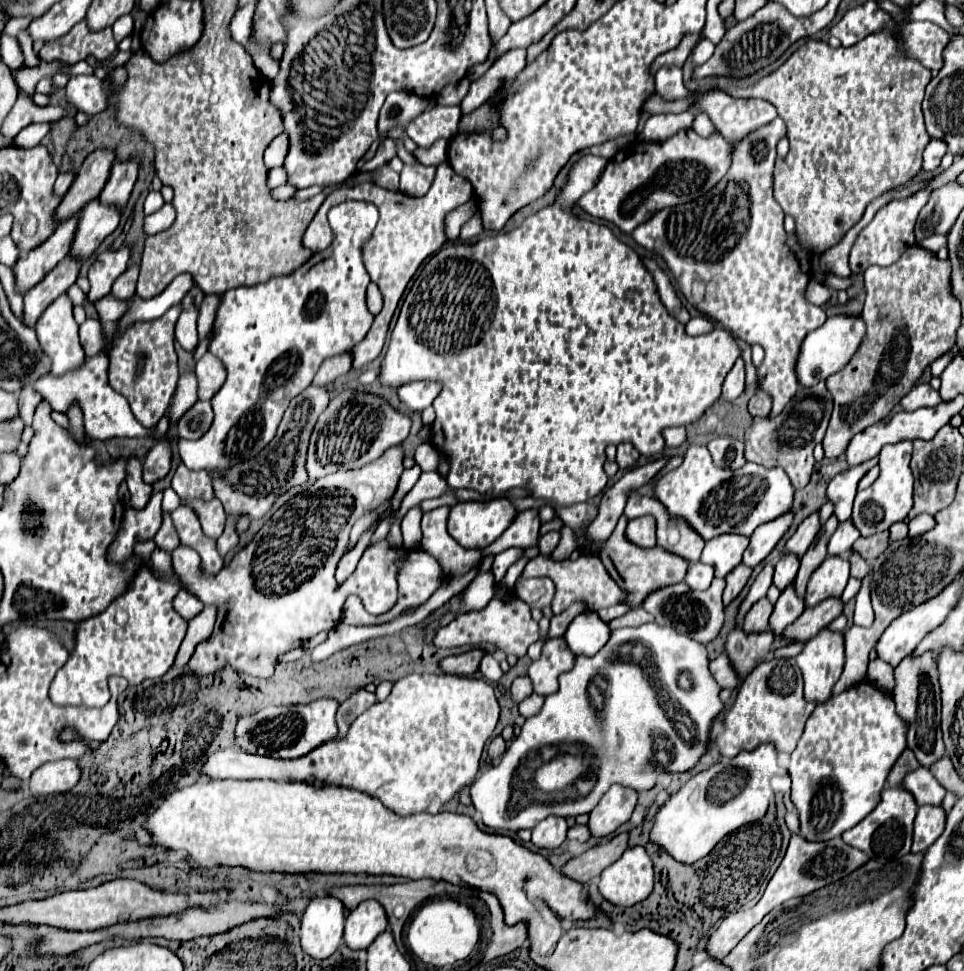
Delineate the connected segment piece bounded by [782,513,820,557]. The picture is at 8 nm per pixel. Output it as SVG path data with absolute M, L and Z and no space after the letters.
M812 513L810 517L806 517L806 519L800 523L800 527L798 527L796 533L788 539L788 543L786 543L786 547L784 547L782 553L786 553L786 555L788 555L788 553L794 553L794 555L802 557L802 555L806 553L806 549L810 547L810 543L814 541L818 529L820 529L818 513Z

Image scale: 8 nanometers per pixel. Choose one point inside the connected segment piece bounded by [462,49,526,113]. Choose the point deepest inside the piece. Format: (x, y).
(510, 64)

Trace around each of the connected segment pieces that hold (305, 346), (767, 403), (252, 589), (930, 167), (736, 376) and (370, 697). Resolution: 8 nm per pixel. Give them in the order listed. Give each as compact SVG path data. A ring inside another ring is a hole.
M344 201L330 209L328 221L334 241L328 249L314 253L296 271L288 275L276 275L266 283L250 287L242 285L220 295L208 353L222 361L228 377L220 391L212 397L214 421L210 429L196 441L178 437L178 451L188 469L204 469L210 473L224 471L258 455L274 439L286 407L312 383L322 361L352 351L352 347L366 337L374 317L370 315L364 299L370 275L366 275L366 267L362 263L362 245L370 239L370 233L376 227L378 209L374 203L366 201Z
M758 389L756 395L754 395L754 397L750 399L750 403L748 403L750 415L752 415L752 417L768 417L770 409L772 409L772 399L770 399L770 395L766 395L766 391Z
M402 445L392 446L386 455L382 455L382 459L366 467L354 471L336 471L318 479L314 485L306 487L294 499L284 503L274 513L274 517L266 521L266 525L256 533L256 537L240 553L236 553L230 565L224 567L216 577L204 575L200 571L200 557L192 547L180 545L174 549L172 565L182 585L204 605L212 605L218 611L218 629L212 637L196 647L192 659L188 661L188 669L196 675L212 675L230 665L232 669L246 675L270 677L278 659L286 651L310 641L318 631L334 629L342 619L342 593L340 585L334 579L334 571L346 553L346 543L350 543L350 529L362 515L376 511L382 503L394 497L396 485L404 471L403 459Z
M930 139L928 147L924 149L924 171L934 171L940 165L940 159L946 153L946 143L942 143L942 139Z
M742 357L734 363L732 371L726 375L726 381L722 385L722 399L724 401L734 401L740 397L744 391L744 361Z
M358 689L354 691L344 703L340 703L338 707L338 715L336 715L336 721L338 721L338 737L346 735L350 723L364 711L368 709L372 703L376 701L376 695L366 691L366 689Z

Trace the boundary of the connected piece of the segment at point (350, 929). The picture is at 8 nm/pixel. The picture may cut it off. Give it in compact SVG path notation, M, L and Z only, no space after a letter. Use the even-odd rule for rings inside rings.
M368 899L348 913L344 941L350 949L366 949L386 927L388 919L384 907L378 901Z

